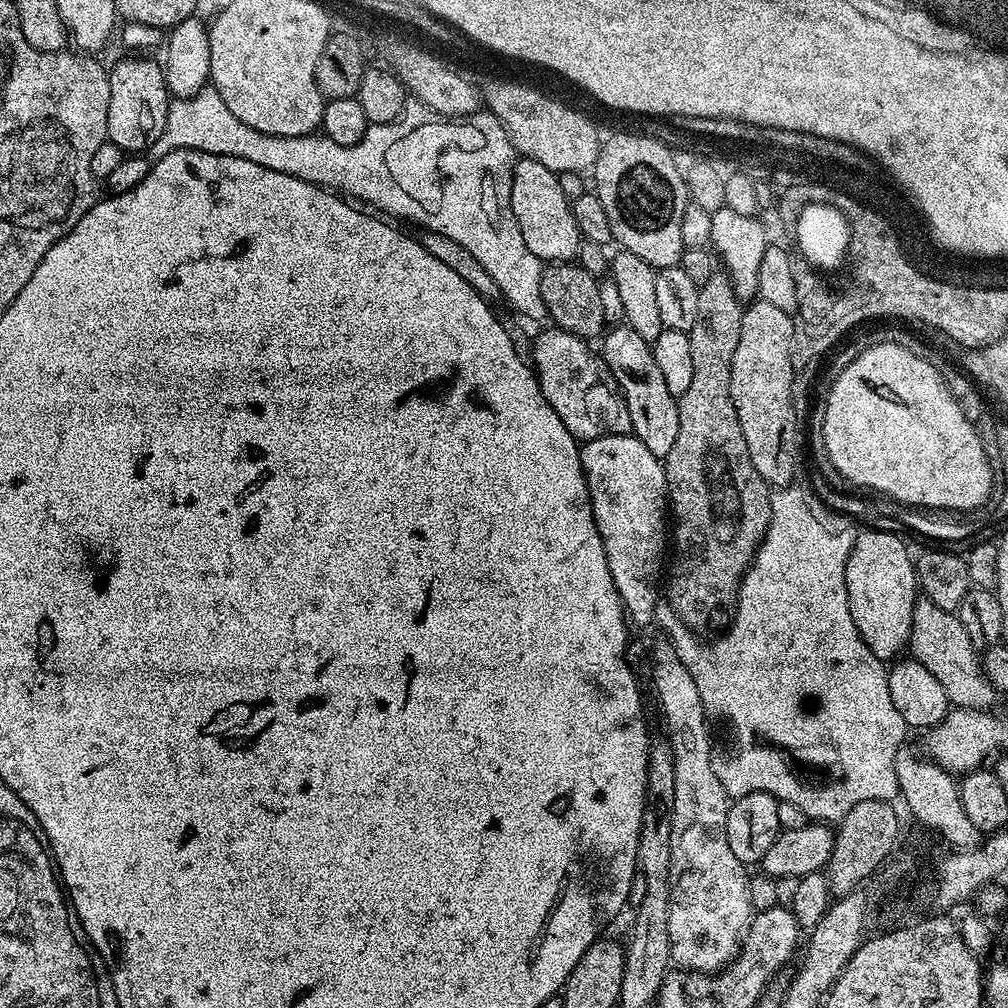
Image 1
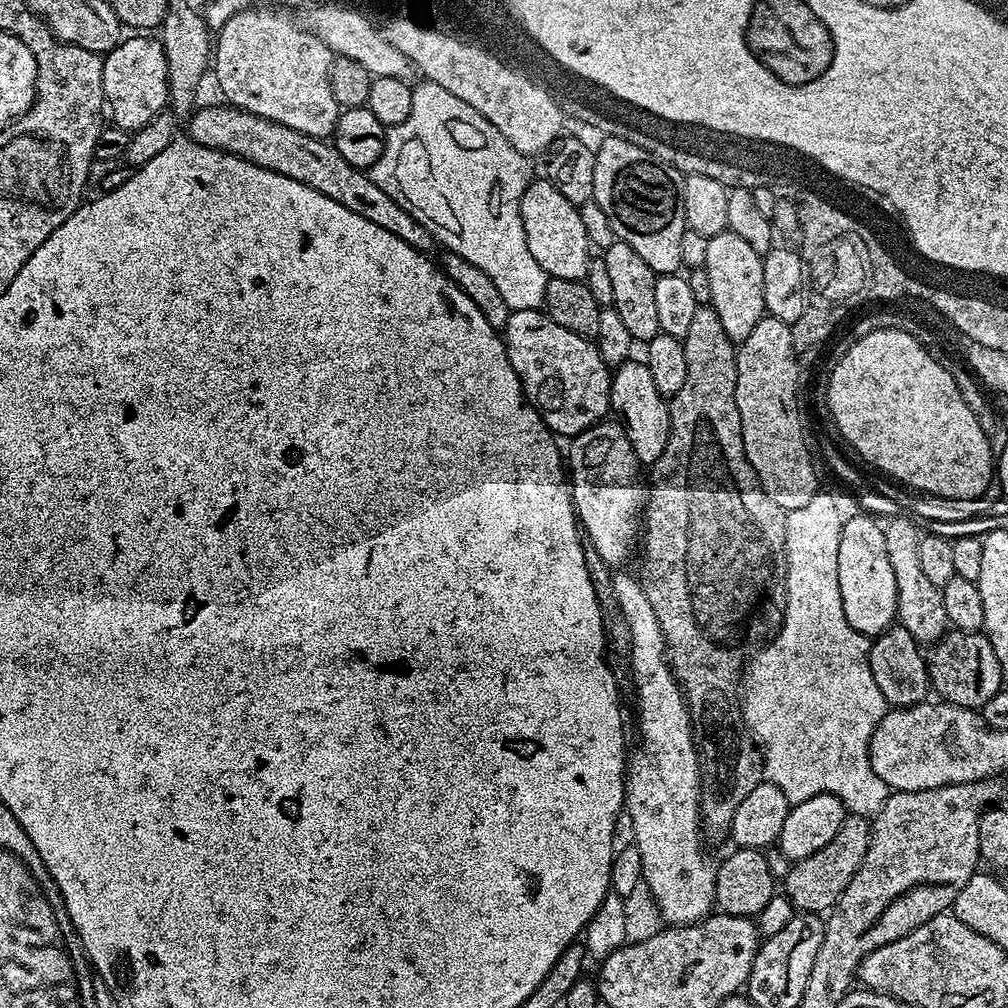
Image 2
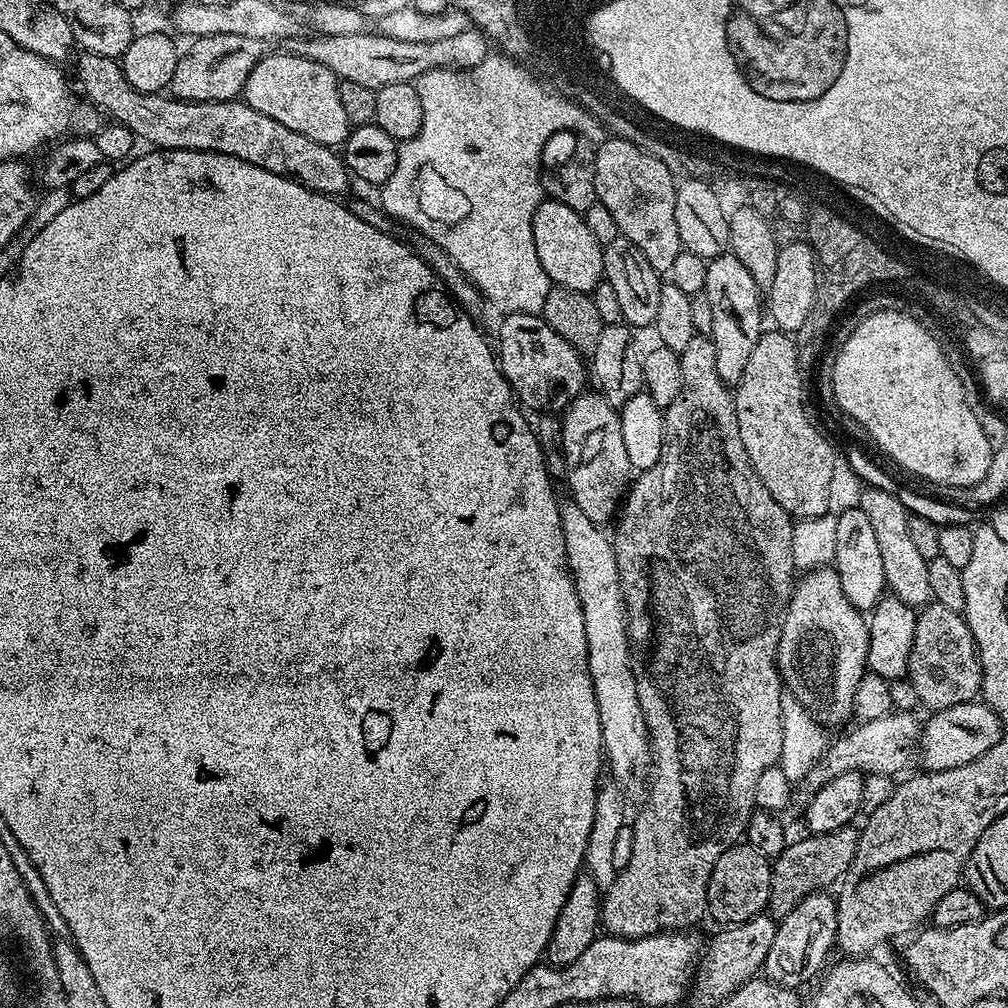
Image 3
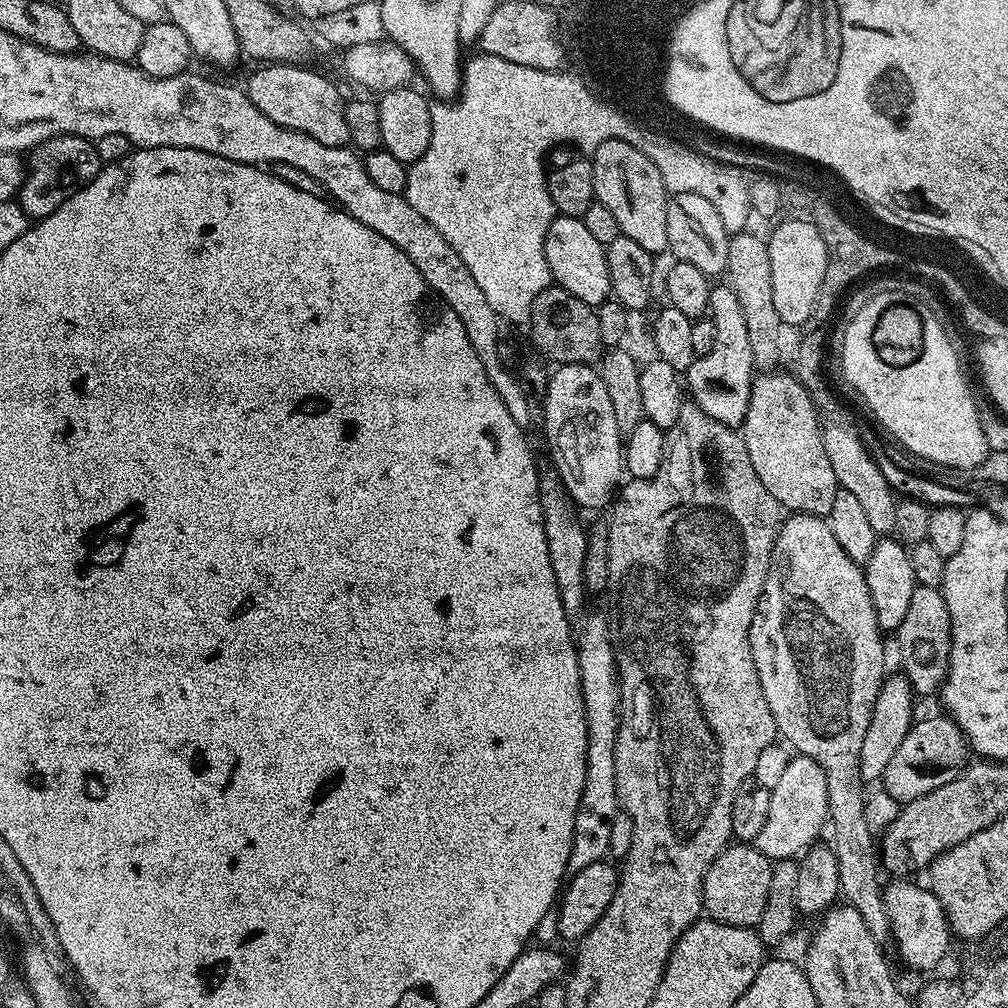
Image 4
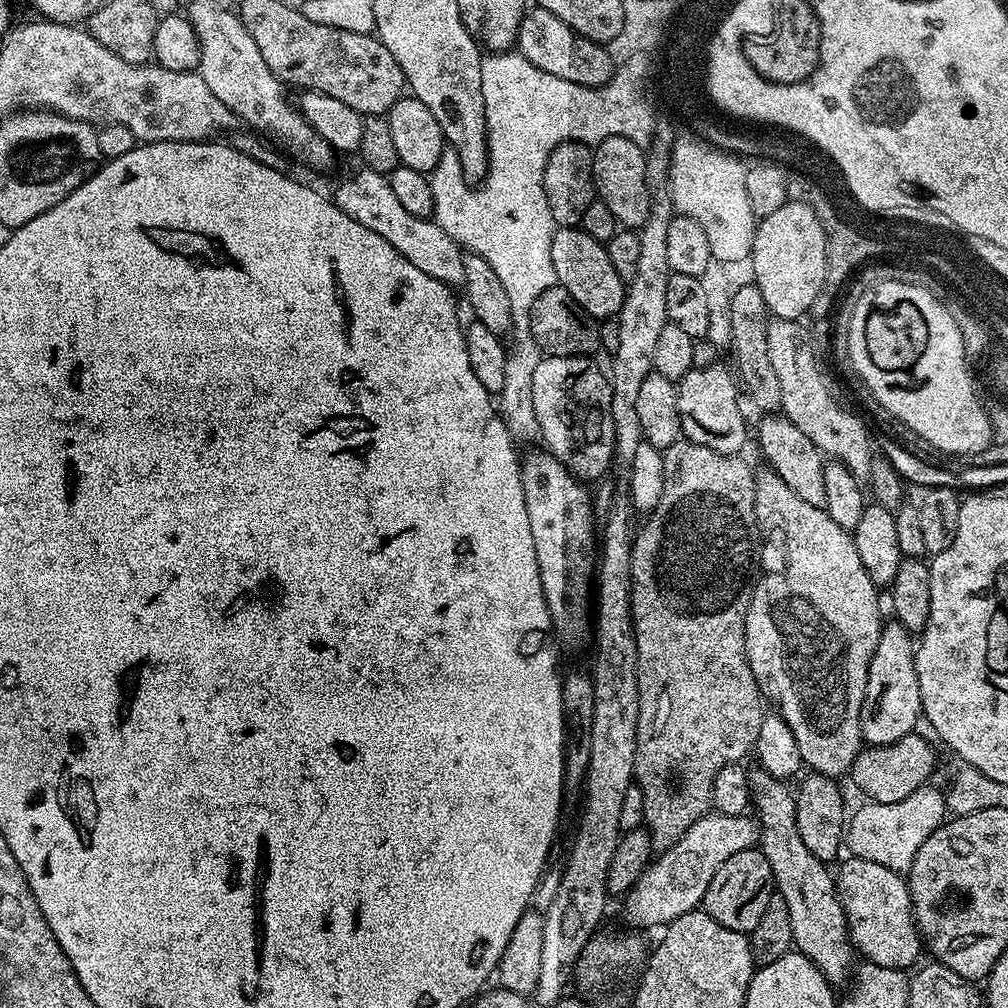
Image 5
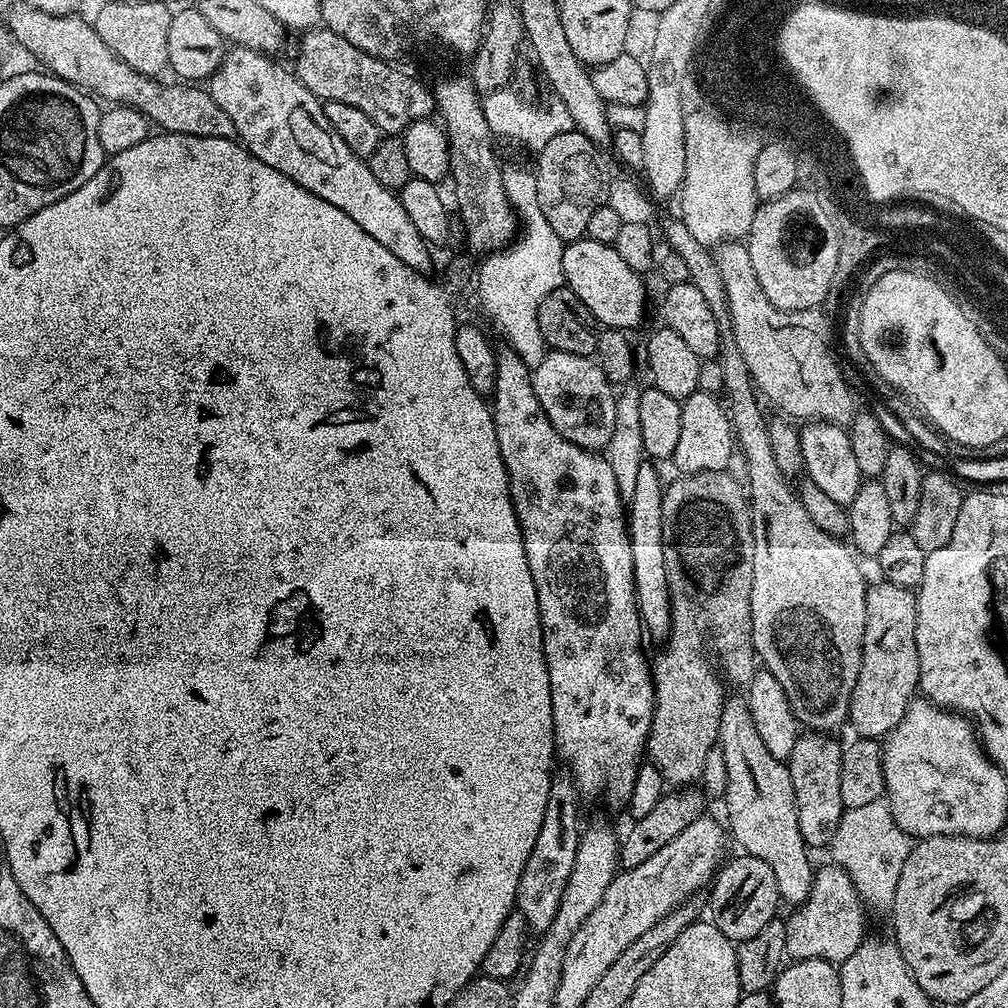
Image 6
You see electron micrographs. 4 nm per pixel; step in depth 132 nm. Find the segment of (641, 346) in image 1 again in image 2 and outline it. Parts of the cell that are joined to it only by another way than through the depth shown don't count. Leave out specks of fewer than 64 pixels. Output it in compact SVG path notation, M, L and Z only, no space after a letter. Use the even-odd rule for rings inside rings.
M629 358L611 373L611 411L617 412L619 423L624 426L626 438L630 438L630 446L634 450L637 461L641 465L651 466L666 450L666 442L670 438L669 401L658 394L658 386L654 386L654 377L650 375L647 363Z

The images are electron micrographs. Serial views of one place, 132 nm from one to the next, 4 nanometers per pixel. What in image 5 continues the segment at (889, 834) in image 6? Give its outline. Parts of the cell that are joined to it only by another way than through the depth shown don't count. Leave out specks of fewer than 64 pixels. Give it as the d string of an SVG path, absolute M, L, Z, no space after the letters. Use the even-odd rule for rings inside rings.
M932 787L914 790L914 794L910 794L910 798L902 798L902 802L864 802L856 812L856 821L853 824L851 821L847 829L847 851L858 858L878 862L878 866L886 866L901 874L907 873L922 842L926 842L926 838L934 834L934 830L938 830L946 820L945 793L940 788Z

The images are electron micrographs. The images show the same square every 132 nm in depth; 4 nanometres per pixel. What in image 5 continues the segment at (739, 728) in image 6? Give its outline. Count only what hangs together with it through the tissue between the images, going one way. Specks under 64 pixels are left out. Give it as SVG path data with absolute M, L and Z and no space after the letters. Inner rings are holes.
M757 772L750 783L758 817L758 848L770 862L775 891L786 902L786 910L790 910L795 951L810 958L810 962L822 970L829 984L839 986L844 979L844 983L849 979L854 949L848 937L848 919L840 897L836 895L833 873L828 873L829 865L825 861L806 850L806 842L802 842L802 834L798 834L795 795L791 791L788 793L784 789L787 787L767 772Z

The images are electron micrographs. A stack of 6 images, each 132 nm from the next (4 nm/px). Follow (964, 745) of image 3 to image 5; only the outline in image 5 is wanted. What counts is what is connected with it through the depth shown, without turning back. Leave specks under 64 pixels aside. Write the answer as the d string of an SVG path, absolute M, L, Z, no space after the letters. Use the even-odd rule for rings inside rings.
M919 734L903 736L893 744L877 744L861 747L852 763L850 780L856 783L858 791L871 803L889 804L910 798L914 790L925 787L936 768L936 752Z

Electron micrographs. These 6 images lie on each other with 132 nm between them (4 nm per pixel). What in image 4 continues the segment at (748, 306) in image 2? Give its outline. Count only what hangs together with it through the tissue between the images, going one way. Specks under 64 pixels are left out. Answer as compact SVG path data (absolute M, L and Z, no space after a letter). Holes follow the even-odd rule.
M727 286L713 287L708 306L710 319L714 322L714 350L710 350L710 354L705 356L697 356L695 362L688 367L686 392L691 403L696 404L710 418L722 422L727 428L739 429L746 418L754 379L754 354L750 354L750 337L746 330L746 321L742 319L742 306L738 306L734 290Z

